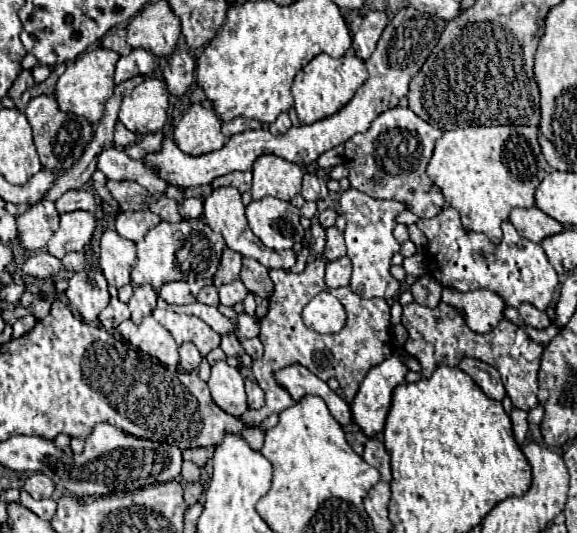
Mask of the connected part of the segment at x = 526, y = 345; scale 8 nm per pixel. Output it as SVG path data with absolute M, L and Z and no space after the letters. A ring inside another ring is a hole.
M419 303L405 305L401 323L409 331L405 349L409 355L413 355L421 363L423 377L431 377L437 367L443 367L443 365L457 367L463 357L475 357L493 365L501 373L505 391L517 409L531 411L537 407L537 371L539 371L543 345L533 341L515 323L501 319L501 323L493 331L475 333L467 327L465 319L457 313L455 307L447 307L443 303L437 309L423 307Z

